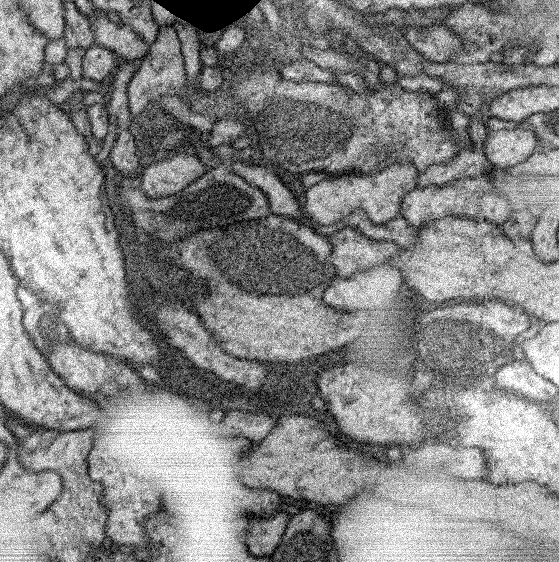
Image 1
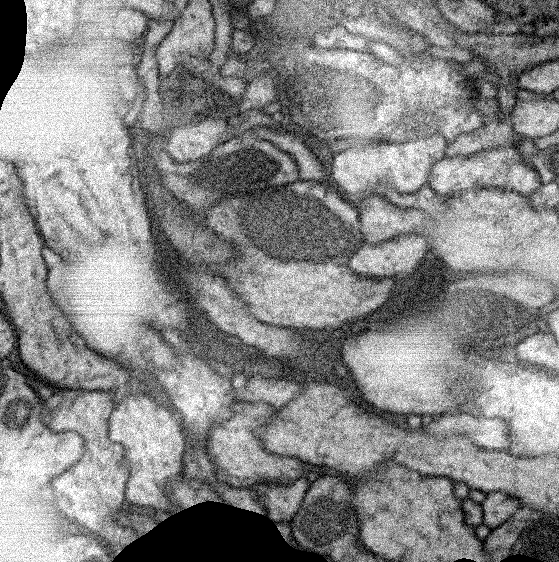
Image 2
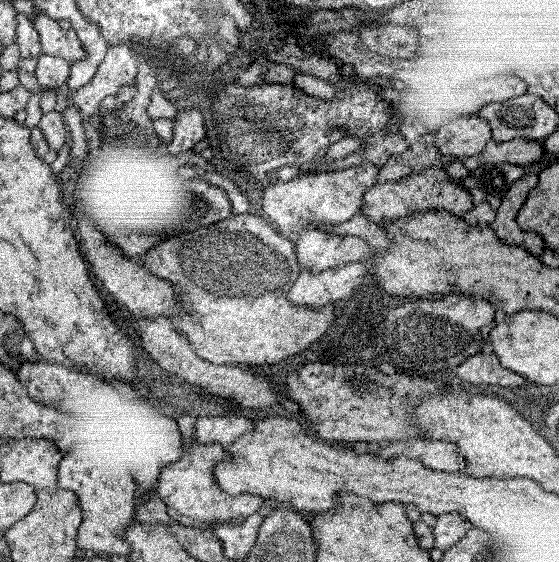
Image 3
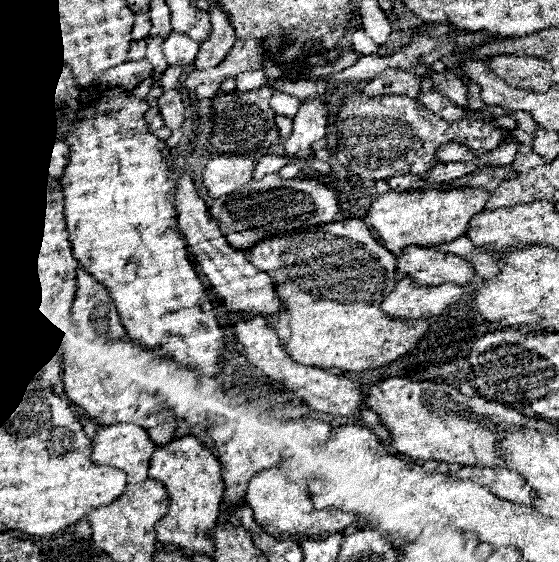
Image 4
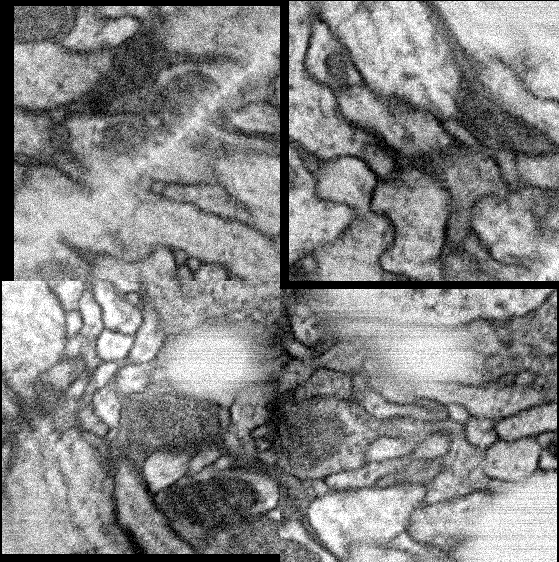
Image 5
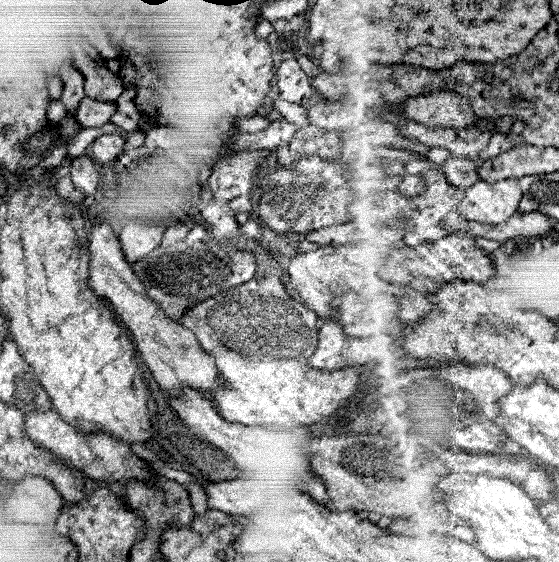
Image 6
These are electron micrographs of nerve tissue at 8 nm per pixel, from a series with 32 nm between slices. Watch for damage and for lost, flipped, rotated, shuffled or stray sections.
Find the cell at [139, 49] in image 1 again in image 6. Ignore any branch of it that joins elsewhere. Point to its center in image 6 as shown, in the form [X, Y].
[102, 85]

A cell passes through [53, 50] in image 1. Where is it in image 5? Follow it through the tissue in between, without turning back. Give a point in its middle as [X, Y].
[74, 322]

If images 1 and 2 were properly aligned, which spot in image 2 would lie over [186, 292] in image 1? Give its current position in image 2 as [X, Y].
[211, 255]

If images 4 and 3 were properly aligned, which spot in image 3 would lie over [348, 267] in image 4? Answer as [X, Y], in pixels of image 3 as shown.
[251, 262]

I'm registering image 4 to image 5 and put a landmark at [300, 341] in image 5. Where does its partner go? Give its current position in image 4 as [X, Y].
[372, 40]

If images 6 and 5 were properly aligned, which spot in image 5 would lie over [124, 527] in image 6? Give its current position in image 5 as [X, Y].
[441, 206]

